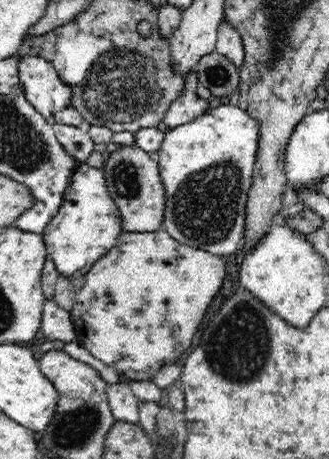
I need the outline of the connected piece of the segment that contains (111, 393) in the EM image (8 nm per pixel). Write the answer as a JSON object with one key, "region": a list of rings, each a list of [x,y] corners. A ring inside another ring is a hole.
{"region":[[[121,377],[116,383],[108,384],[106,394],[115,421],[123,420],[137,424],[140,420],[138,414],[140,399],[129,388],[129,383],[129,379]]]}

